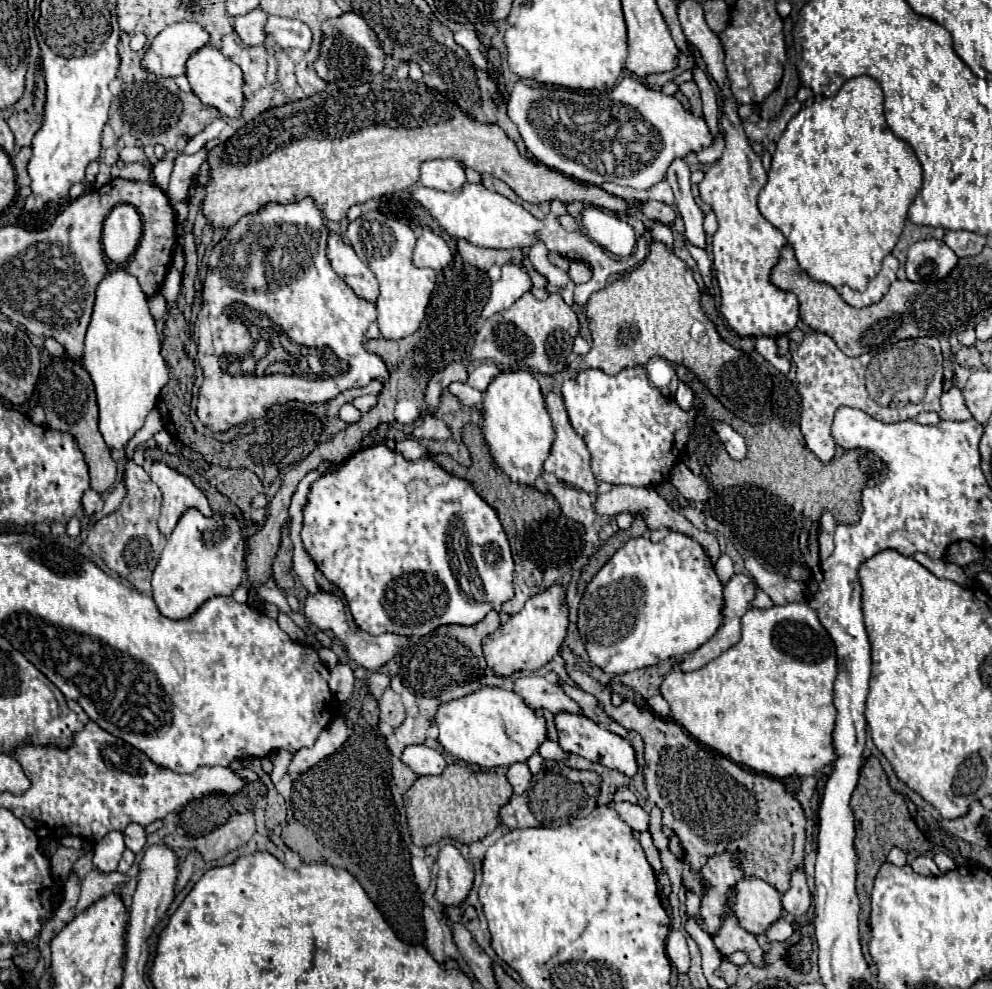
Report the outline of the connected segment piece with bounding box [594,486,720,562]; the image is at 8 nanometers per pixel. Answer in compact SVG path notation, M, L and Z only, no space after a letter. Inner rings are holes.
M614 486L610 492L606 492L606 494L598 494L598 498L596 498L596 502L594 502L594 512L596 512L596 514L608 514L608 516L616 516L616 514L622 514L622 512L628 512L628 514L634 514L634 516L642 516L644 522L646 522L646 526L648 526L650 530L668 526L668 528L672 528L672 530L676 530L676 532L680 532L680 534L686 534L686 536L694 538L696 542L702 544L704 552L708 554L708 558L710 558L712 562L716 562L718 556L720 556L720 548L718 548L718 540L716 540L716 536L714 536L712 532L702 532L702 530L698 530L696 526L692 526L682 514L674 512L674 510L666 504L666 500L664 500L654 488Z

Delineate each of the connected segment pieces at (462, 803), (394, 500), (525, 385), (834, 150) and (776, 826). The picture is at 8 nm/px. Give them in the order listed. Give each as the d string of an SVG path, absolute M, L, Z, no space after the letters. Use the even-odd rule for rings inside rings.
M462 764L446 766L440 776L420 776L404 796L412 842L416 846L430 846L450 836L468 846L484 840L500 826L500 808L508 804L512 794L512 786L504 776L482 778L480 772Z
M374 444L368 448L362 448L348 456L342 466L332 470L330 474L320 476L308 492L308 502L304 506L304 526L302 526L302 544L304 550L310 554L318 570L332 582L336 584L346 600L348 608L356 620L356 624L368 632L368 634L384 634L384 632L394 632L394 634L404 634L404 636L426 636L428 632L436 630L438 626L444 624L464 624L464 626L474 626L478 624L490 610L502 606L506 600L514 596L512 580L514 580L514 560L510 554L510 544L506 538L506 532L498 520L498 514L494 508L490 508L474 490L474 486L468 480L456 478L448 474L442 466L438 466L432 460L432 454L426 452L420 460L410 462L406 460L400 452L390 450L386 444Z
M502 370L492 378L482 400L482 432L494 462L520 484L532 484L542 474L542 462L548 458L554 442L552 420L544 408L544 396L538 380L526 370Z
M858 76L858 78L846 80L836 96L824 98L822 102L814 102L810 108L802 108L788 122L788 128L780 136L780 140L776 144L776 152L772 154L772 166L768 172L768 182L760 190L760 196L758 196L758 210L772 226L776 226L784 234L788 244L794 248L794 256L796 256L800 268L804 268L804 272L808 272L808 276L814 282L824 282L824 284L830 284L834 288L848 284L852 290L864 290L868 286L868 282L880 272L882 258L886 254L890 254L892 248L896 246L898 236L900 236L904 222L906 222L908 206L916 198L916 194L920 192L920 186L922 186L922 166L920 166L914 150L910 148L910 144L906 140L898 138L888 128L886 118L884 118L884 94L882 94L880 84L870 76Z
M564 646L560 650L568 676L584 690L590 692L592 696L598 698L600 706L606 710L608 716L612 716L618 724L622 724L628 730L640 732L644 738L644 754L646 754L646 790L650 800L662 810L662 822L664 826L672 828L676 836L682 842L684 848L684 858L690 862L692 870L698 872L702 864L706 862L708 856L718 854L722 850L730 850L734 854L746 854L746 866L744 872L752 874L756 878L766 880L772 884L780 894L788 890L788 876L796 868L804 866L804 844L806 844L806 816L802 812L802 806L798 800L786 792L784 784L770 778L770 776L760 776L748 770L742 770L738 764L722 756L720 752L696 742L690 734L686 734L676 722L672 720L660 720L648 710L640 710L632 702L624 702L624 706L612 706L610 702L610 690L608 686L596 682L590 674L586 674L578 666L578 656L572 652L570 646Z

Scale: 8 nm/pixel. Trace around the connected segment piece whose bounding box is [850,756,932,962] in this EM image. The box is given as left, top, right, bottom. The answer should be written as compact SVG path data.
M870 756L862 770L860 770L860 782L852 794L852 810L858 816L856 826L856 850L858 850L858 878L856 878L856 890L860 898L860 936L862 936L862 952L868 962L872 962L872 956L868 952L868 940L870 940L870 894L874 886L874 878L880 870L880 866L886 862L886 854L898 846L902 850L918 848L920 854L926 854L932 850L924 834L918 830L914 820L908 814L908 806L900 794L896 794L888 784L888 778L878 762L878 758Z

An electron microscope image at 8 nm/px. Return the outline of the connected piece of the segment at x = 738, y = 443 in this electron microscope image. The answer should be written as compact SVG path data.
M710 420L710 424L714 426L716 434L718 434L720 440L724 442L724 446L726 446L730 458L734 458L734 460L742 460L742 458L746 456L746 444L744 444L744 438L742 438L736 430L732 430L728 424L724 424L724 422Z

